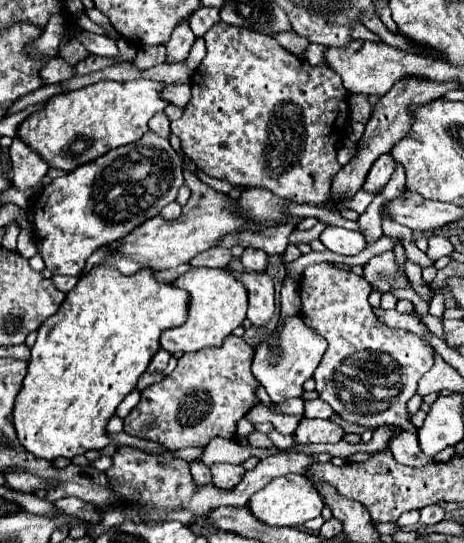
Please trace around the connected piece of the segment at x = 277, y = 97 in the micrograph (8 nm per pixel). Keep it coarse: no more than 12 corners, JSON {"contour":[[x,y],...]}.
{"contour":[[217,23],[171,121],[207,175],[331,199],[349,93]]}

